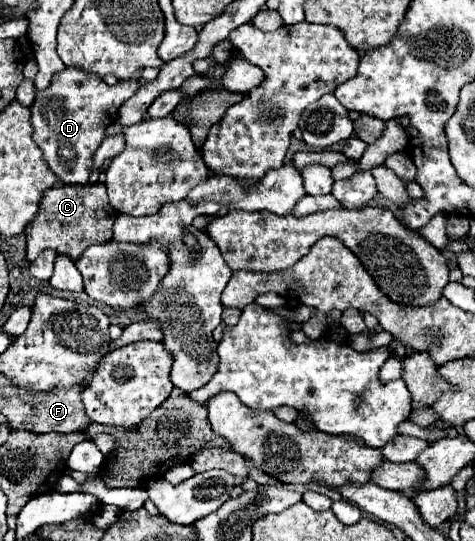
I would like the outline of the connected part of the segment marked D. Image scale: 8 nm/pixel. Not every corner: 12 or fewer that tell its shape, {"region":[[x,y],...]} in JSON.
{"region":[[82,68],[38,90],[34,142],[64,184],[88,184],[94,154],[140,84]]}

